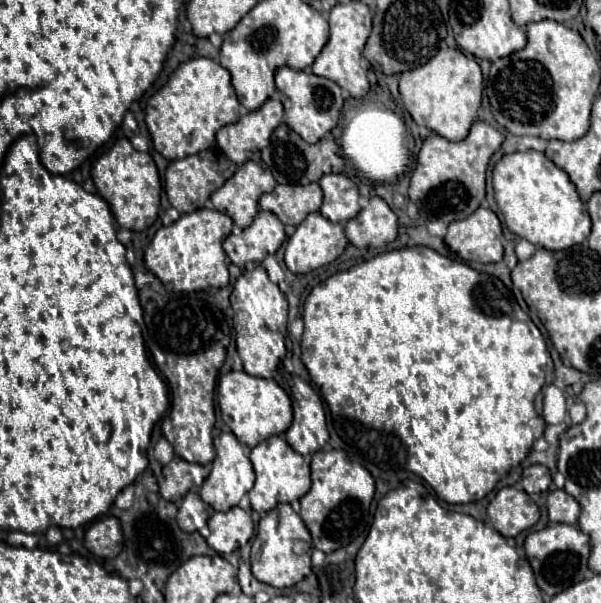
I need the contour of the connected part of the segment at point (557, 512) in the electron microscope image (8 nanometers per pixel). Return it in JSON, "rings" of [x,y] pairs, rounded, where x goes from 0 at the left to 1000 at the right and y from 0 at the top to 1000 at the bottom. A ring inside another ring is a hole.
{"rings":[[[923,811],[910,824],[910,847],[913,847],[917,867],[957,871],[960,861],[963,861],[967,841],[947,818],[940,818],[937,811]]]}

